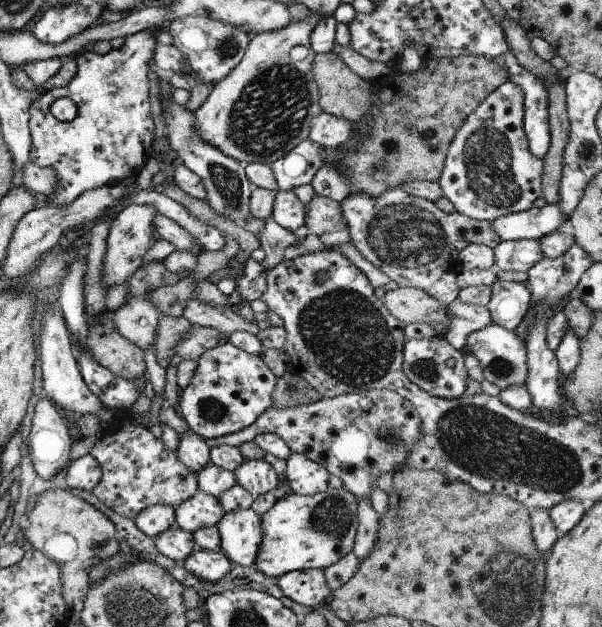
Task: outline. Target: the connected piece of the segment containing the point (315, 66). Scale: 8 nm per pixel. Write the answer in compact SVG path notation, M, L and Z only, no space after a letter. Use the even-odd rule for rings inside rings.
M334 53L317 54L311 64L311 74L318 91L318 106L321 112L341 118L350 123L352 129L352 136L344 144L329 149L323 148L322 164L334 167L346 177L349 196L359 192L371 199L379 197L387 190L398 189L407 182L437 181L455 132L493 90L508 80L508 71L502 65L495 59L480 55L425 60L411 75L395 70L389 71L383 78L367 81L352 72ZM366 117L370 119L370 134L362 134L360 131Z

